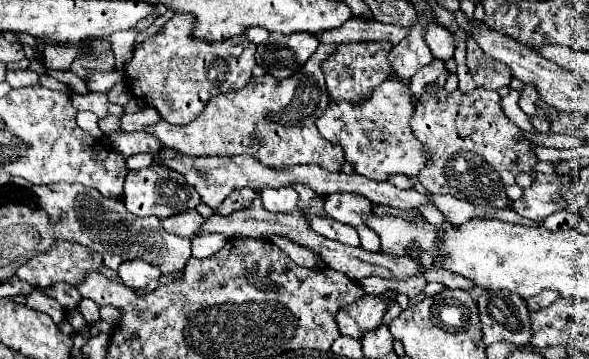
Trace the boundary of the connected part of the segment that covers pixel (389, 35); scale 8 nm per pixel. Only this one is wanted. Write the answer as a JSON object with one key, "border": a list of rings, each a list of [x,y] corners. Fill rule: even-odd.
{"border":[[[356,17],[348,19],[344,25],[332,31],[316,33],[320,43],[350,43],[350,41],[392,41],[396,45],[402,37],[406,37],[408,27],[398,27],[398,25],[384,25],[378,21],[360,21]]]}

